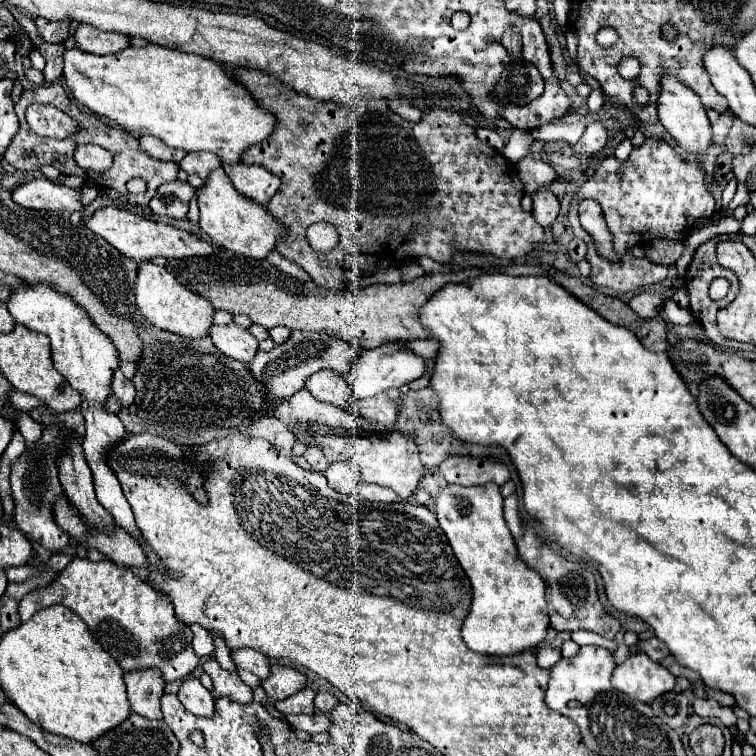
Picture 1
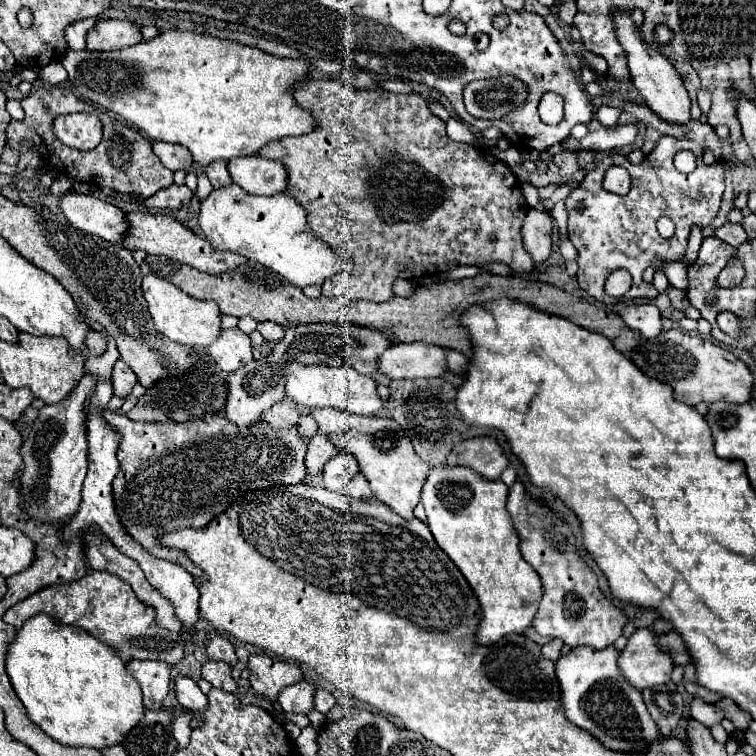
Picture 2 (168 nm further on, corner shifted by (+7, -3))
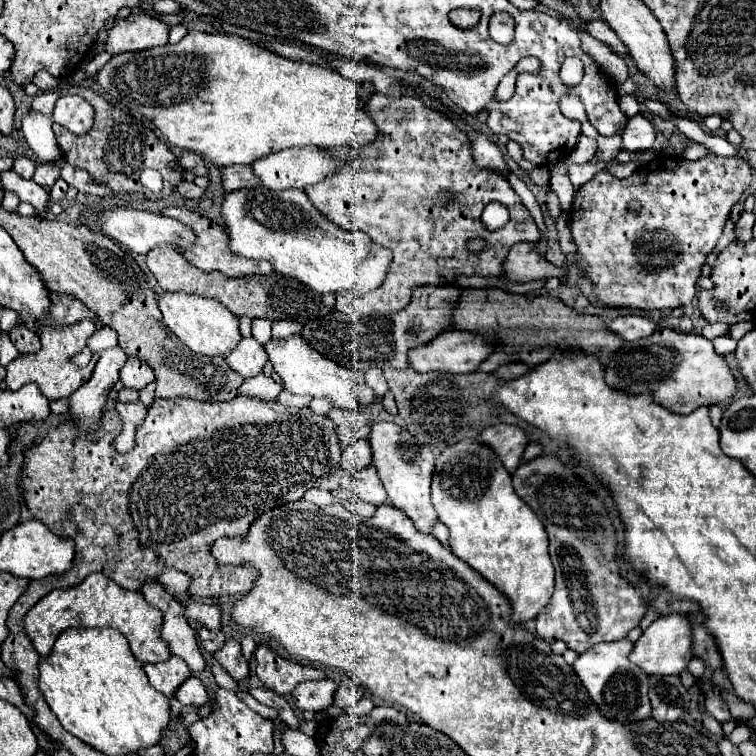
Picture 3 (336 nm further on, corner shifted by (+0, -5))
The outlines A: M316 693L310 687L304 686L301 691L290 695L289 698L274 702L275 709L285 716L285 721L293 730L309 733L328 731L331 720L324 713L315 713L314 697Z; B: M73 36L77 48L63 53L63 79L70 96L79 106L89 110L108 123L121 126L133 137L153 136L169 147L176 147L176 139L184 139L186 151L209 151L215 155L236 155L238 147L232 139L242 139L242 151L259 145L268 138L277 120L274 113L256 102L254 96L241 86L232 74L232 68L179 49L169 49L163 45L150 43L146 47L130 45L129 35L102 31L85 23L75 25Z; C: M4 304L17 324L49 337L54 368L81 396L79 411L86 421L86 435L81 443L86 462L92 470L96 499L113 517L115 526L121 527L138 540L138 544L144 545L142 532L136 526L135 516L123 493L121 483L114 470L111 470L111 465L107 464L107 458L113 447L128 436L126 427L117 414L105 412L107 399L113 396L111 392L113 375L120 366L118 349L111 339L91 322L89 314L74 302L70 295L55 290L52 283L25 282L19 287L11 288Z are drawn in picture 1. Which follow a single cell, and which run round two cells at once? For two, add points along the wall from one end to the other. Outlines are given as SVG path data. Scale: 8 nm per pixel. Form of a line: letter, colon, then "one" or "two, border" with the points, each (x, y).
A: two, border (314, 714), (291, 713), (285, 716)
B: two, border (130, 46), (117, 52), (101, 55), (77, 48)
C: one

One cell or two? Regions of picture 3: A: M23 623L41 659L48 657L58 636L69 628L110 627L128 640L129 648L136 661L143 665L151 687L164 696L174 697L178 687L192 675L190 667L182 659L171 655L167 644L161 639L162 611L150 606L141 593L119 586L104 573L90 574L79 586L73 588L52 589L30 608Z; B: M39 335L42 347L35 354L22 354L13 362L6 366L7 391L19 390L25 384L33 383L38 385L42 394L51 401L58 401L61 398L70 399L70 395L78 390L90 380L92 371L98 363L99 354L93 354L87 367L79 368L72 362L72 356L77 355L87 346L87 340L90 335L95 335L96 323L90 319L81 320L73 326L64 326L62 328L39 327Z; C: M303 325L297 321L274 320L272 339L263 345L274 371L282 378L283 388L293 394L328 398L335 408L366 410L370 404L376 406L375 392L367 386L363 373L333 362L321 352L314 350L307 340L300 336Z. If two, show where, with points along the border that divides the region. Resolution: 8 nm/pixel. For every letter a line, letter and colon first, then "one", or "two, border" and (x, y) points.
A: two, border (170, 654), (164, 661), (142, 664)
B: one
C: two, border (298, 335), (294, 334), (281, 338), (272, 337)

